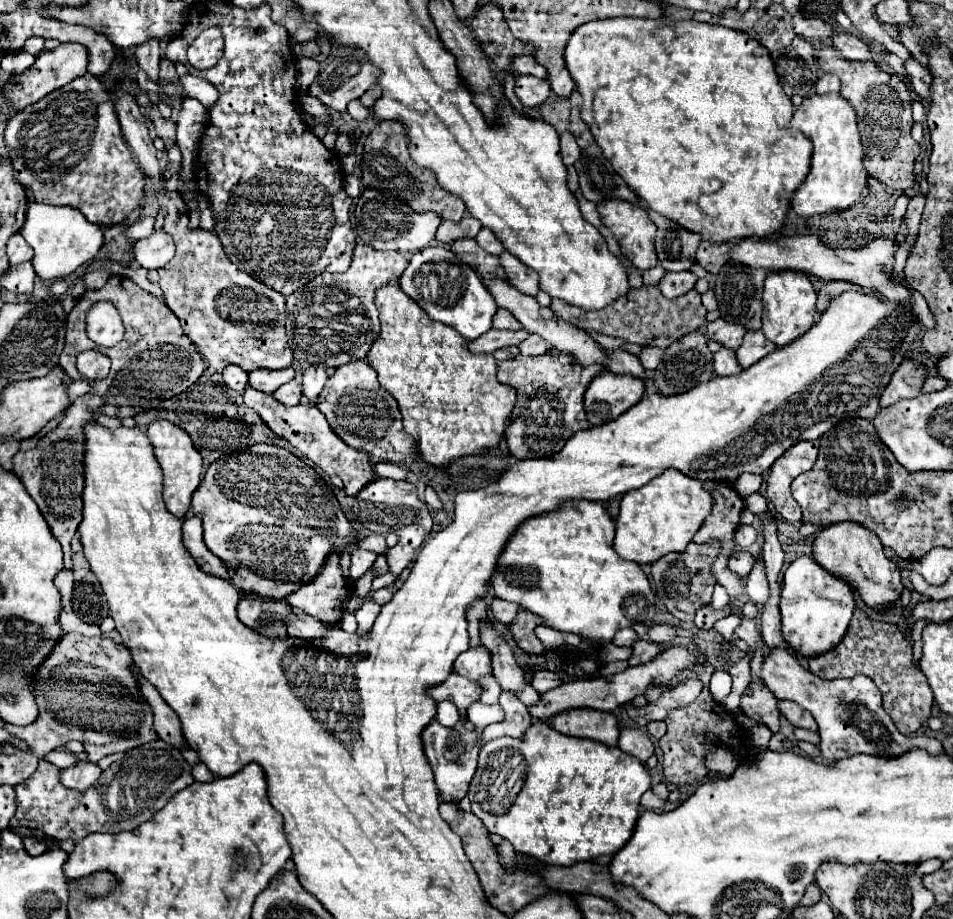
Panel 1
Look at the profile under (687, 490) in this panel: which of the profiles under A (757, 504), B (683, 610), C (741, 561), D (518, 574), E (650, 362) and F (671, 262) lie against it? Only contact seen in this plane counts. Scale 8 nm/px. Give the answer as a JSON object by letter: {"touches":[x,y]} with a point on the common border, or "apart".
{"A":"apart","B":{"touches":[672,552]},"C":"apart","D":{"touches":[615,549]},"E":"apart","F":"apart"}

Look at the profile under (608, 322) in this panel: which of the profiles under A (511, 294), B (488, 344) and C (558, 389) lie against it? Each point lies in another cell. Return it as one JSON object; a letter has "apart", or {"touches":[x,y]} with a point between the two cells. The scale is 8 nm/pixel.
{"A":{"touches":[566,320]},"B":"apart","C":"apart"}

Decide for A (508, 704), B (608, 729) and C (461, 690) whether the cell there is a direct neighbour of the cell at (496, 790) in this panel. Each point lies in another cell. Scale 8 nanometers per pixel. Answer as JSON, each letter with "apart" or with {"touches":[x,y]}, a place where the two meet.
{"A":{"touches":[508,736]},"B":{"touches":[580,737]},"C":"apart"}

